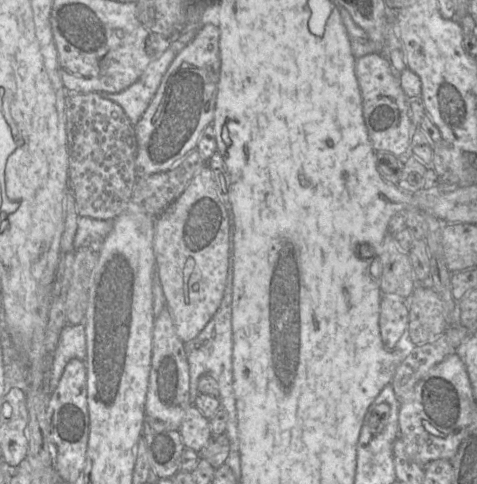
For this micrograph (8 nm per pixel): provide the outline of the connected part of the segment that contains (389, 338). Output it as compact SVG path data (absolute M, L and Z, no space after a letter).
M382 295L380 301L379 330L387 349L396 347L408 329L407 301L397 297Z

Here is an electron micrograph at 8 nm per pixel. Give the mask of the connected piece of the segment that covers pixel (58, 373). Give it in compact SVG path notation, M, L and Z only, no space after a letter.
M83 324L67 325L62 329L58 345L50 356L48 370L48 391L53 391L63 374L67 363L73 359L85 361L87 356L85 327Z

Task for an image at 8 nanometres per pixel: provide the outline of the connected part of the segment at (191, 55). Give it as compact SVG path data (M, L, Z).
M204 25L164 74L148 108L134 126L136 180L170 170L197 149L204 129L214 120L221 68L219 40L219 27Z

